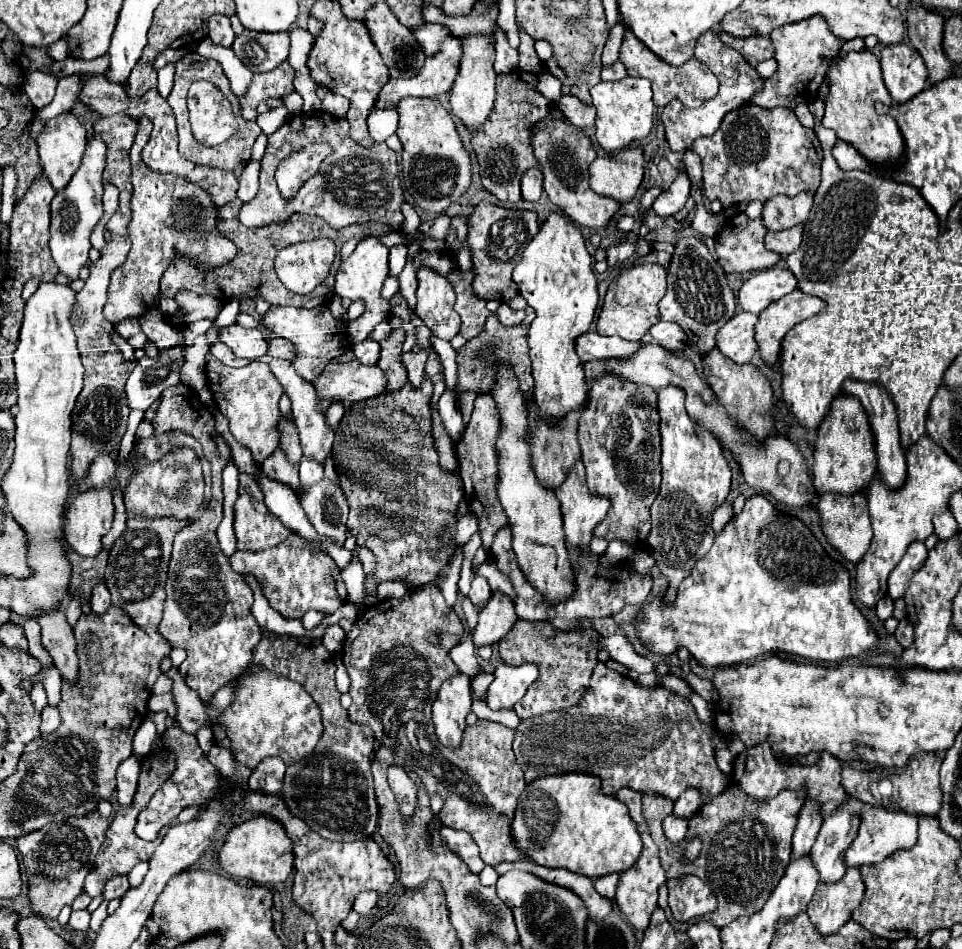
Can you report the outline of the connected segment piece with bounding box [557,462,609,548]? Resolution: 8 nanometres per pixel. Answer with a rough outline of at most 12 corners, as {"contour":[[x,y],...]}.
{"contour":[[583,462],[557,488],[567,544],[587,548],[609,510]]}

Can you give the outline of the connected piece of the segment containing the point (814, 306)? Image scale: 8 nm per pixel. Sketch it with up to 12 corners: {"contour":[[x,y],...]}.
{"contour":[[799,288],[765,308],[755,326],[763,360],[779,360],[783,336],[825,302]]}

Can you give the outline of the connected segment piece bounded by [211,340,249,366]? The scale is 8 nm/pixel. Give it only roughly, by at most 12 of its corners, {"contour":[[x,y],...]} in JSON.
{"contour":[[221,340],[211,346],[211,354],[229,366],[249,364],[239,360]]}

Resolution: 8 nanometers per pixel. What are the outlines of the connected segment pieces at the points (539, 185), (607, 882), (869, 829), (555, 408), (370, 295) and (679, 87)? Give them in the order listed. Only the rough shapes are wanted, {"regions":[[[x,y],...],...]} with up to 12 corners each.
{"regions":[[[529,168],[521,178],[523,200],[537,202],[543,192],[543,174]],[[619,874],[595,878],[595,890],[605,898],[613,898]],[[863,804],[847,868],[917,842],[917,816]],[[549,214],[513,280],[535,402],[563,418],[587,400],[575,338],[599,302],[593,258]],[[365,238],[341,264],[335,294],[361,300],[361,322],[347,324],[351,344],[367,340],[389,316],[381,296],[389,248]],[[625,30],[619,60],[653,82],[655,106],[679,98],[697,108],[717,76],[697,58],[665,64]]]}

